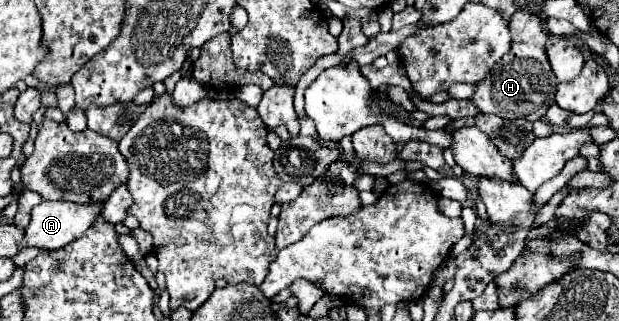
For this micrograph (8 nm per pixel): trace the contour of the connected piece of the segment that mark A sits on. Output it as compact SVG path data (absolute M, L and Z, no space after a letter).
M65 200L57 202L41 202L31 210L31 222L25 228L25 236L21 240L23 248L35 246L35 248L47 248L47 250L57 250L73 242L73 238L79 238L95 220L97 214L101 214L103 204L73 204Z

